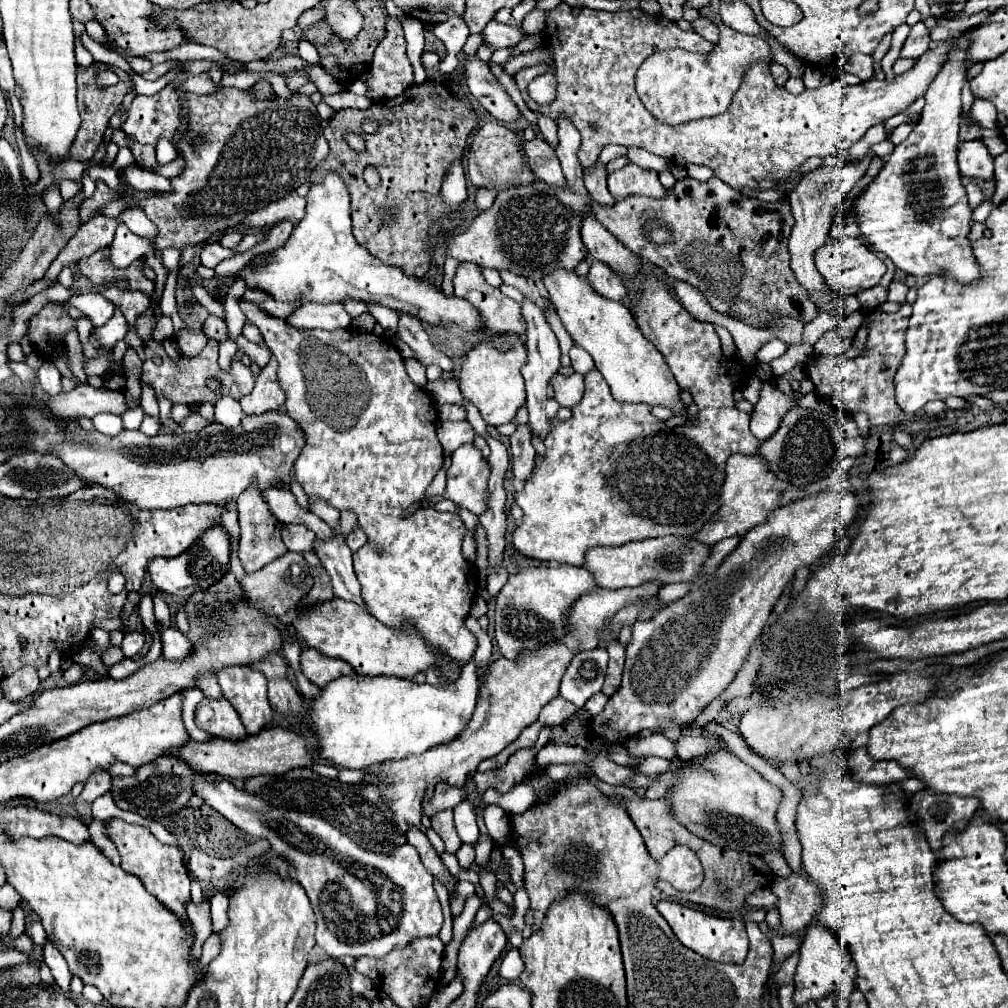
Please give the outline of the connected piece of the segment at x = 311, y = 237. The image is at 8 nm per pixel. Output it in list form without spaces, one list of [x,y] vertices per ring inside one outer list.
[[[330,172],[326,174],[324,182],[322,184],[312,184],[310,188],[310,194],[308,194],[308,208],[306,208],[306,216],[304,220],[294,228],[294,232],[290,234],[288,242],[272,252],[268,252],[264,256],[262,262],[258,264],[252,264],[252,266],[246,266],[244,270],[238,272],[238,278],[242,278],[246,282],[248,288],[254,288],[254,290],[264,290],[268,292],[274,300],[280,300],[280,302],[298,302],[298,304],[304,304],[304,302],[322,302],[322,304],[330,304],[330,302],[340,302],[344,304],[346,300],[360,300],[360,302],[366,302],[366,304],[380,304],[380,306],[386,306],[390,310],[396,310],[398,314],[410,314],[414,318],[418,318],[420,322],[426,322],[430,326],[450,326],[450,324],[456,324],[464,334],[462,334],[462,340],[464,340],[464,348],[468,348],[468,334],[474,332],[474,334],[480,334],[480,336],[486,336],[486,340],[482,340],[484,344],[492,344],[496,346],[498,350],[508,350],[508,342],[502,340],[502,336],[494,336],[494,334],[488,334],[486,332],[486,326],[478,314],[478,310],[458,298],[458,296],[446,296],[438,286],[434,286],[432,282],[424,280],[424,278],[416,278],[416,276],[410,276],[410,274],[404,274],[404,270],[400,270],[398,266],[388,266],[384,262],[380,262],[378,258],[374,258],[366,248],[362,248],[356,238],[352,236],[352,220],[350,220],[350,194],[348,194],[348,188],[346,184],[342,182],[342,178],[336,174],[336,172]]]

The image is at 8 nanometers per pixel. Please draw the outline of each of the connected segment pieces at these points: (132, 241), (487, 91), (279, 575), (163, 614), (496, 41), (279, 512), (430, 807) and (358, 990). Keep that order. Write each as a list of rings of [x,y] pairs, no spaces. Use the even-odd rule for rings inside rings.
[[[120,224],[116,228],[114,242],[110,244],[110,260],[116,268],[126,268],[138,258],[146,258],[148,266],[154,269],[156,280],[154,280],[155,290],[151,299],[161,298],[164,285],[167,280],[167,271],[160,258],[155,257],[156,248],[152,246],[150,240],[140,238],[132,234],[126,224]]]
[[[468,56],[464,62],[464,76],[468,92],[488,110],[492,118],[500,122],[516,122],[520,118],[518,106],[490,72],[486,62],[480,62],[476,56]]]
[[[286,552],[284,556],[276,558],[262,570],[254,574],[246,574],[242,578],[244,594],[248,594],[248,602],[252,602],[258,610],[264,610],[268,614],[276,614],[280,620],[290,620],[290,610],[298,604],[298,600],[308,592],[312,586],[312,578],[308,576],[306,588],[296,588],[292,582],[286,582],[286,570],[290,564],[306,564],[302,554]]]
[[[154,594],[154,614],[156,614],[156,620],[160,620],[164,626],[170,626],[170,610],[166,606],[166,602],[162,600],[160,594]]]
[[[490,20],[488,26],[482,30],[482,36],[484,36],[486,46],[490,46],[492,50],[498,50],[498,48],[508,48],[508,46],[518,44],[524,36],[524,30],[518,30],[516,26],[506,26],[506,24],[500,24],[496,20]]]
[[[268,488],[268,490],[264,490],[264,500],[270,506],[270,512],[274,514],[274,518],[278,522],[282,522],[282,524],[304,524],[320,540],[328,540],[332,536],[330,526],[324,520],[316,518],[316,514],[304,510],[296,502],[296,496],[290,490]]]
[[[440,782],[440,784],[436,784],[432,798],[422,804],[422,814],[432,818],[432,814],[446,810],[446,808],[454,808],[464,798],[466,798],[466,788],[452,788],[452,786],[446,786]]]
[[[348,970],[350,972],[350,986],[352,986],[352,992],[358,994],[358,996],[364,996],[368,998],[370,1002],[376,998],[378,994],[376,988],[372,986],[372,982],[368,982],[368,978],[364,978],[364,974],[360,976],[360,972],[356,970]]]

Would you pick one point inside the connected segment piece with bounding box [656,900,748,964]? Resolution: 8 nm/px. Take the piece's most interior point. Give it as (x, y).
(721, 939)

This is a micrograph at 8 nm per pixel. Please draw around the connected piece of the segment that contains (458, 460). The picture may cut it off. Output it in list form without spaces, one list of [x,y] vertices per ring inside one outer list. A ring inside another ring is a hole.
[[[464,444],[452,454],[444,498],[480,516],[486,510],[488,464],[474,444]]]

